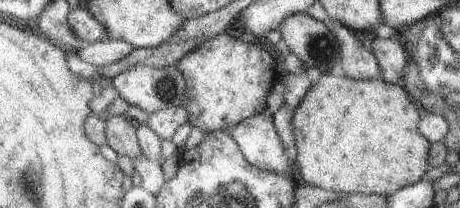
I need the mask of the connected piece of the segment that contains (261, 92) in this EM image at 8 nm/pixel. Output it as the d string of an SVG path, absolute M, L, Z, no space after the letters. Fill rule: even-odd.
M230 32L204 39L174 65L185 79L182 106L149 113L144 122L159 140L169 140L177 127L186 122L207 134L228 130L255 113L265 112L266 97L278 80L275 59L257 43L245 43Z

